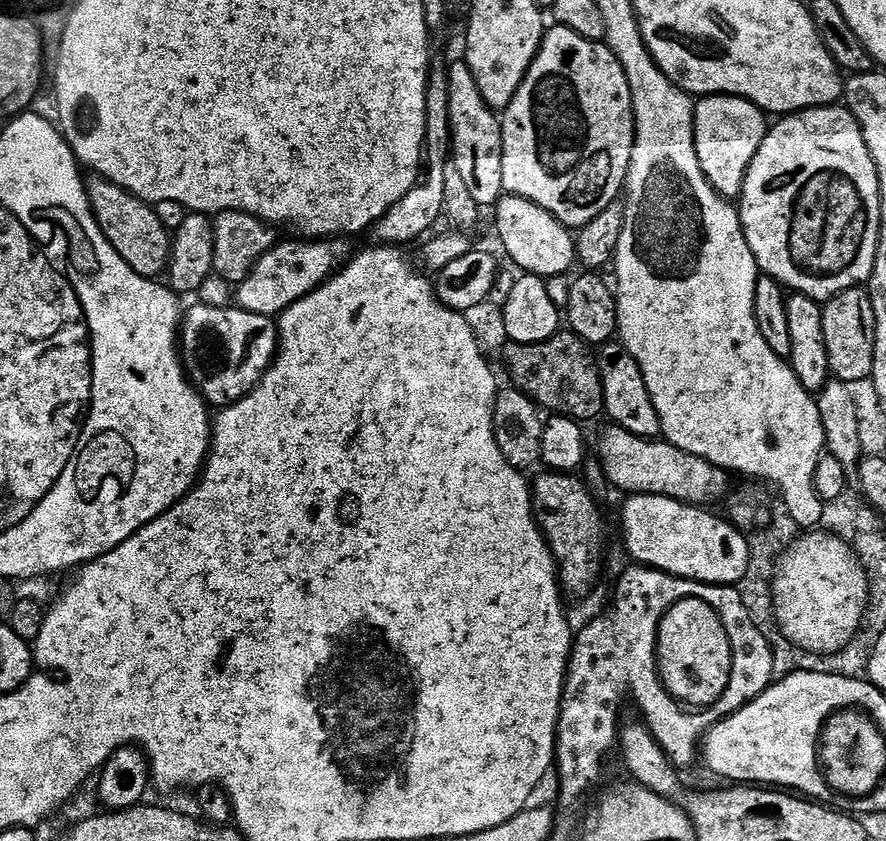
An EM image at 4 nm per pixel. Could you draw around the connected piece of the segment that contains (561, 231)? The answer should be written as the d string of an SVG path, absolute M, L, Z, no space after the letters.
M505 194L500 197L499 204L495 205L496 212L496 228L500 231L500 240L504 243L504 248L508 251L508 256L513 260L511 262L521 273L539 276L541 278L549 278L552 276L560 276L564 273L573 271L572 263L578 260L578 240L572 236L573 233L560 224L549 212L542 210L542 206L538 206L534 202L530 202L521 196L513 196Z

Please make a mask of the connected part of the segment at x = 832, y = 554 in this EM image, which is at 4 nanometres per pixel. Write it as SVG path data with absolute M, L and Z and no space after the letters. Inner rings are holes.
M822 534L822 552L810 554L806 550L806 542L801 539L784 556L782 563L790 568L802 568L814 564L814 568L802 570L778 570L778 572L802 572L798 574L778 574L775 578L774 593L777 618L789 645L799 651L811 652L823 658L832 658L853 643L851 638L844 638L844 632L861 631L862 625L858 618L866 618L862 611L862 598L870 598L870 580L862 580L858 574L858 594L852 594L852 582L856 578L854 566L846 556L846 550L852 562L862 562L856 555L853 545L833 534ZM810 562L810 564L808 564ZM810 592L810 594L798 594Z

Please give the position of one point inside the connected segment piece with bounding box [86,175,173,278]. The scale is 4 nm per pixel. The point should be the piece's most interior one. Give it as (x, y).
(132, 226)

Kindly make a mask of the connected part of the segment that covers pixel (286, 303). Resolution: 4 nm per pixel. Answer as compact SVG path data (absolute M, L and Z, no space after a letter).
M304 242L308 244L277 243L264 259L256 264L247 280L239 283L237 305L246 312L259 316L275 317L283 313L291 304L313 295L329 279L328 267L332 260L328 257L327 243Z

